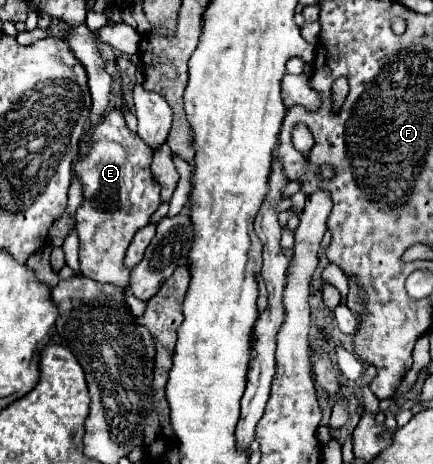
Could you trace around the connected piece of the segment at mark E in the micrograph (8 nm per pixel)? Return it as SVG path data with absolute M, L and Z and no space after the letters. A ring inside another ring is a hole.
M119 108L109 110L101 124L93 128L89 146L87 154L77 154L71 168L83 190L83 202L77 208L75 226L79 234L79 270L95 282L127 288L129 270L123 266L127 246L135 232L149 224L151 214L161 204L161 188L157 188L153 176L149 176L153 152L149 152L143 140L127 128Z

